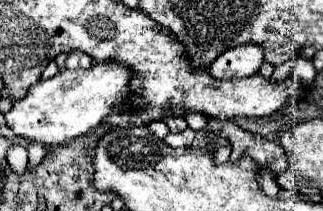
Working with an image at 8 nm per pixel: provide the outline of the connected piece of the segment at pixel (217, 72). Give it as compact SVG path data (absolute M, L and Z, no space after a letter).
M258 43L246 47L232 47L214 59L210 65L210 73L218 79L234 79L234 77L250 77L254 75L264 61L264 51Z

